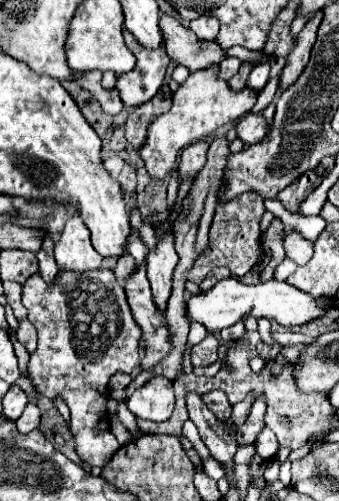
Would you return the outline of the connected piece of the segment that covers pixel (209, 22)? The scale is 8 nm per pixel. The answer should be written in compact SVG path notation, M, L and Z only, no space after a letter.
M202 16L202 18L196 18L190 22L190 30L196 34L198 40L216 40L220 24L212 16Z

